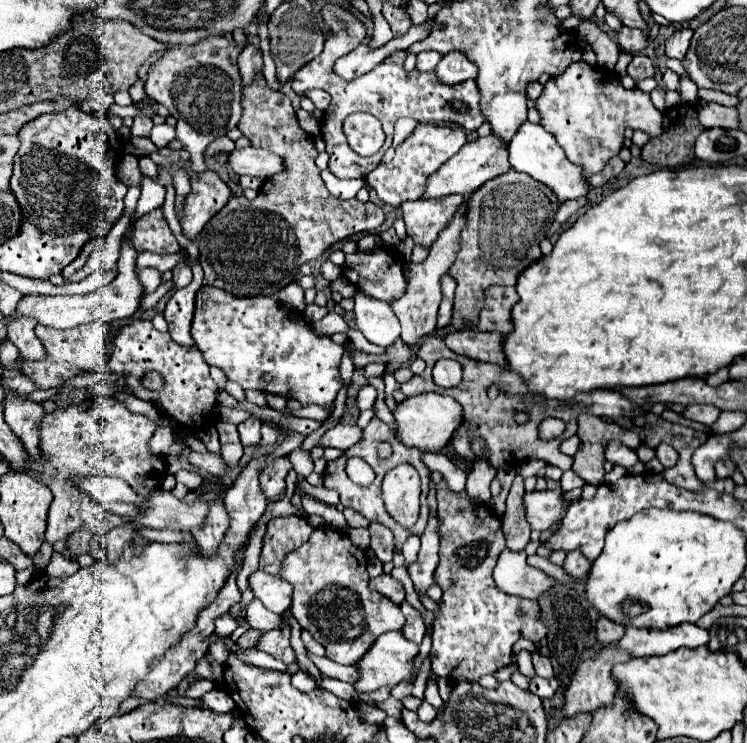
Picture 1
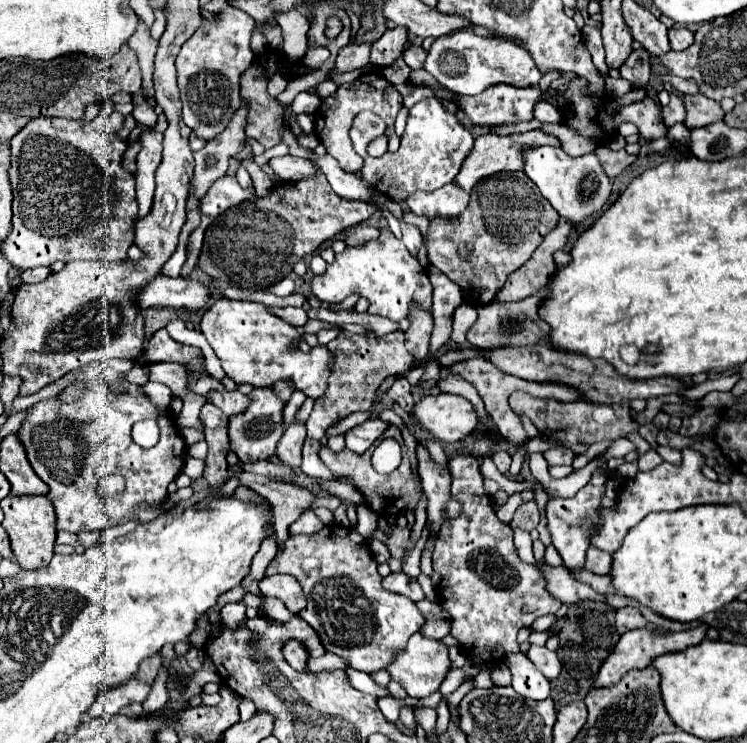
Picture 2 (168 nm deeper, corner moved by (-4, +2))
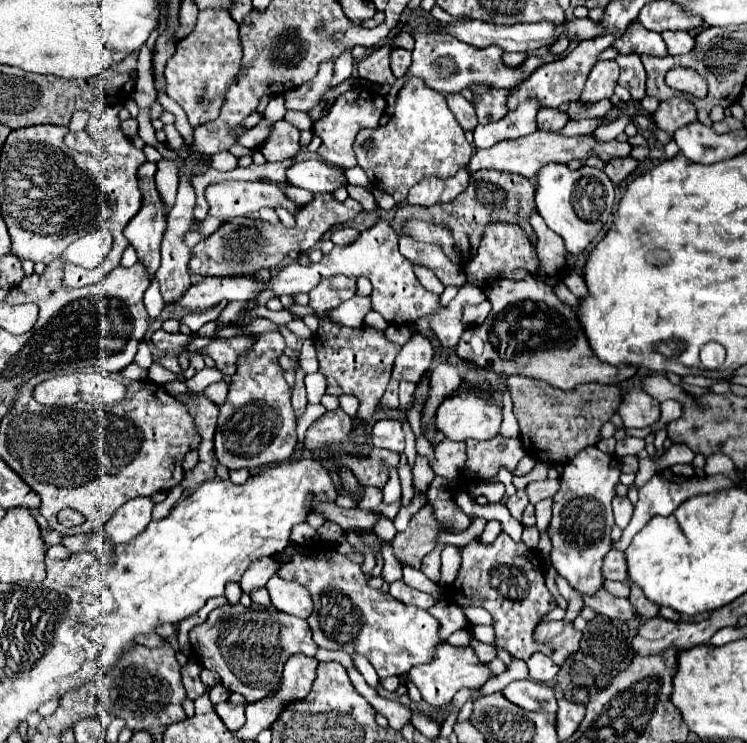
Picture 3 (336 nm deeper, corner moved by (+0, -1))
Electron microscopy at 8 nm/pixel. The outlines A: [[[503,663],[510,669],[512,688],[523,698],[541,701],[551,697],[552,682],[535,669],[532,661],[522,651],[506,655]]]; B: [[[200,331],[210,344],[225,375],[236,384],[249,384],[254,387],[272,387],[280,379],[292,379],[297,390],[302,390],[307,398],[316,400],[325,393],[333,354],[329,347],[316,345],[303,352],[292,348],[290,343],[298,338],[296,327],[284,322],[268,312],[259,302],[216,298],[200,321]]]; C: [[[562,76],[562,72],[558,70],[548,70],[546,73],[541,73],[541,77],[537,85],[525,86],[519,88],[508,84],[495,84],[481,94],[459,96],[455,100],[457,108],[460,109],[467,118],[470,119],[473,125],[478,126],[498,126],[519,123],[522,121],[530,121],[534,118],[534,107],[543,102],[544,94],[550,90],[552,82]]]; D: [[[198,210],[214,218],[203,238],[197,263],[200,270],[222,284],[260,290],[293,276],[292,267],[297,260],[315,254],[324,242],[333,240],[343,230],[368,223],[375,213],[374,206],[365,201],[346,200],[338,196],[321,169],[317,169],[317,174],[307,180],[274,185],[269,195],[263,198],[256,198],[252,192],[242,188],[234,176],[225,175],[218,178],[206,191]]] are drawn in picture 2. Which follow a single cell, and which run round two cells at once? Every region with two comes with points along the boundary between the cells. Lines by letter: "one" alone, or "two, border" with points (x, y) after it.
A: one
B: one
C: one
D: two, border (255, 198), (232, 205), (214, 218)

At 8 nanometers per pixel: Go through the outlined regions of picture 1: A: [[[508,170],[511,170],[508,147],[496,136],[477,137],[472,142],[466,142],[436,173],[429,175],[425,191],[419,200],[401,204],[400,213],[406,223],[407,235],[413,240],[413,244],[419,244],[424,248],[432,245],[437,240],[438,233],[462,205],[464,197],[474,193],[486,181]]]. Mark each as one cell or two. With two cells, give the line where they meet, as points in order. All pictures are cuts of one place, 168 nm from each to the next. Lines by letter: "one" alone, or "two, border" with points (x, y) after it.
A: two, border (421, 197), (431, 198), (453, 193), (458, 193), (463, 197)

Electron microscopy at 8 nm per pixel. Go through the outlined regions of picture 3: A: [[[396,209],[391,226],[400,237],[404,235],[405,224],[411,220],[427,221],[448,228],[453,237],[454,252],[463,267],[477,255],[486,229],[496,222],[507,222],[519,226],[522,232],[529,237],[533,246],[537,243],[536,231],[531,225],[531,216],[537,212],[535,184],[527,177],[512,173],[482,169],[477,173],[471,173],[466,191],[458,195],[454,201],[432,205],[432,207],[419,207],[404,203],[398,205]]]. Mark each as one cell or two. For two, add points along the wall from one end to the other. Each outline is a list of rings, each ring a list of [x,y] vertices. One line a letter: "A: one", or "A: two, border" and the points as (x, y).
A: one

